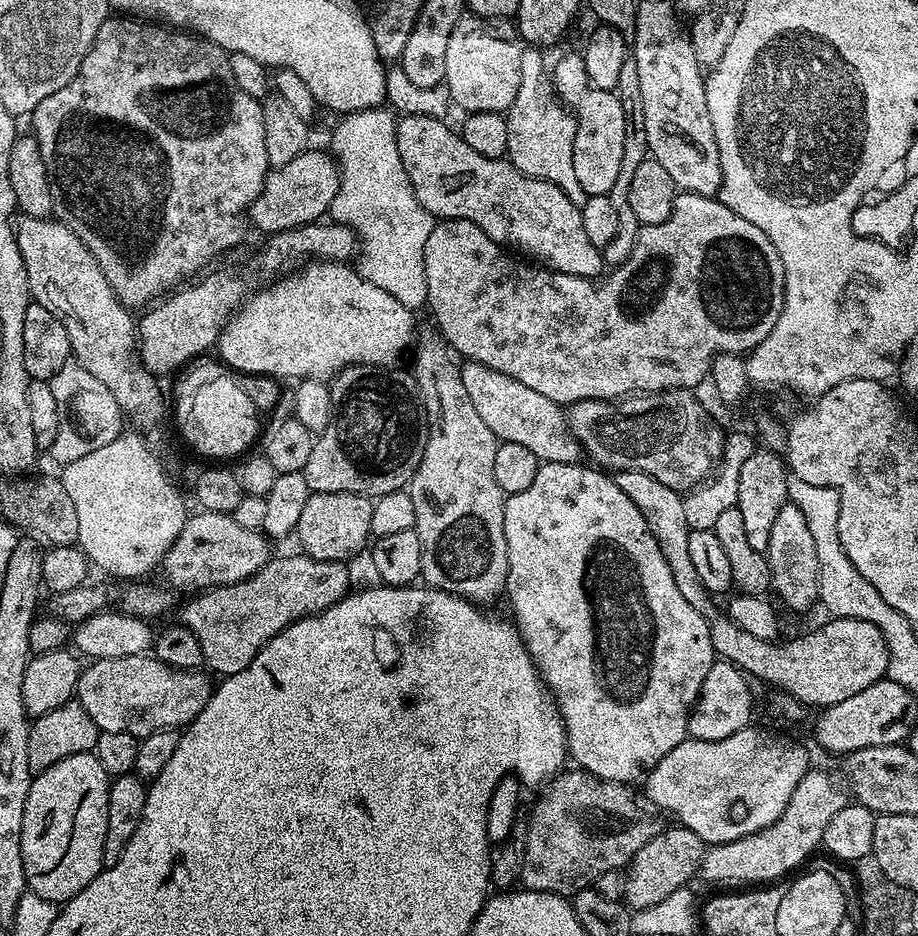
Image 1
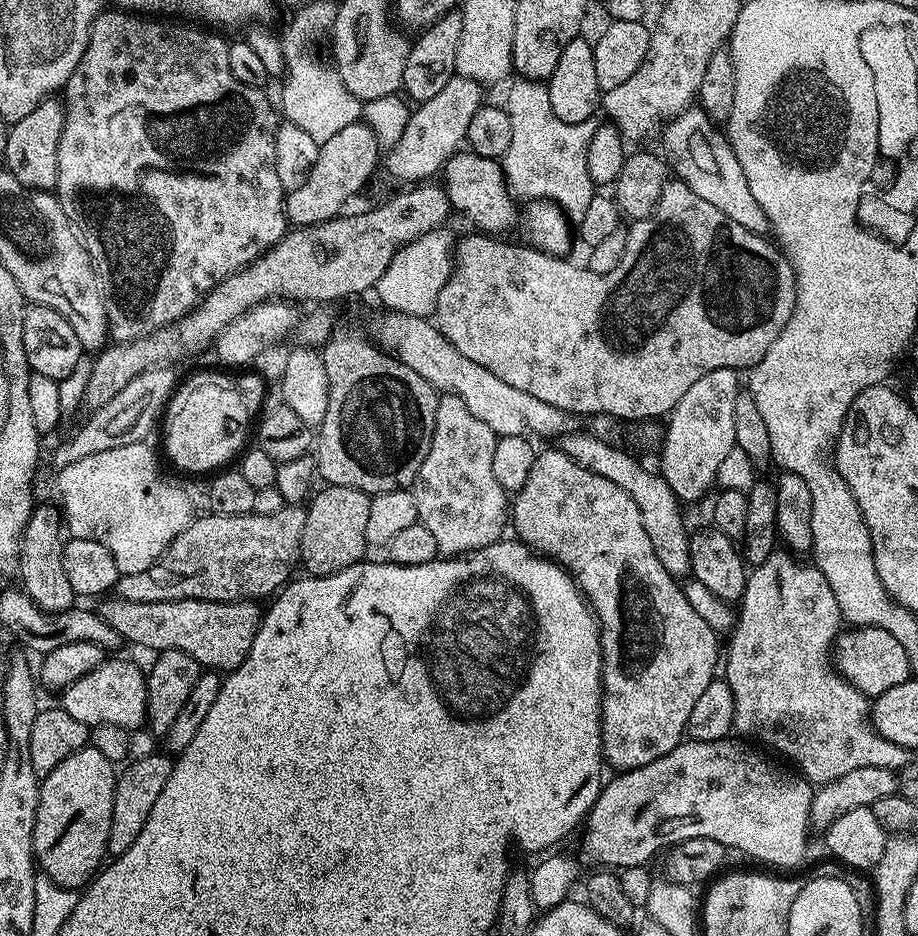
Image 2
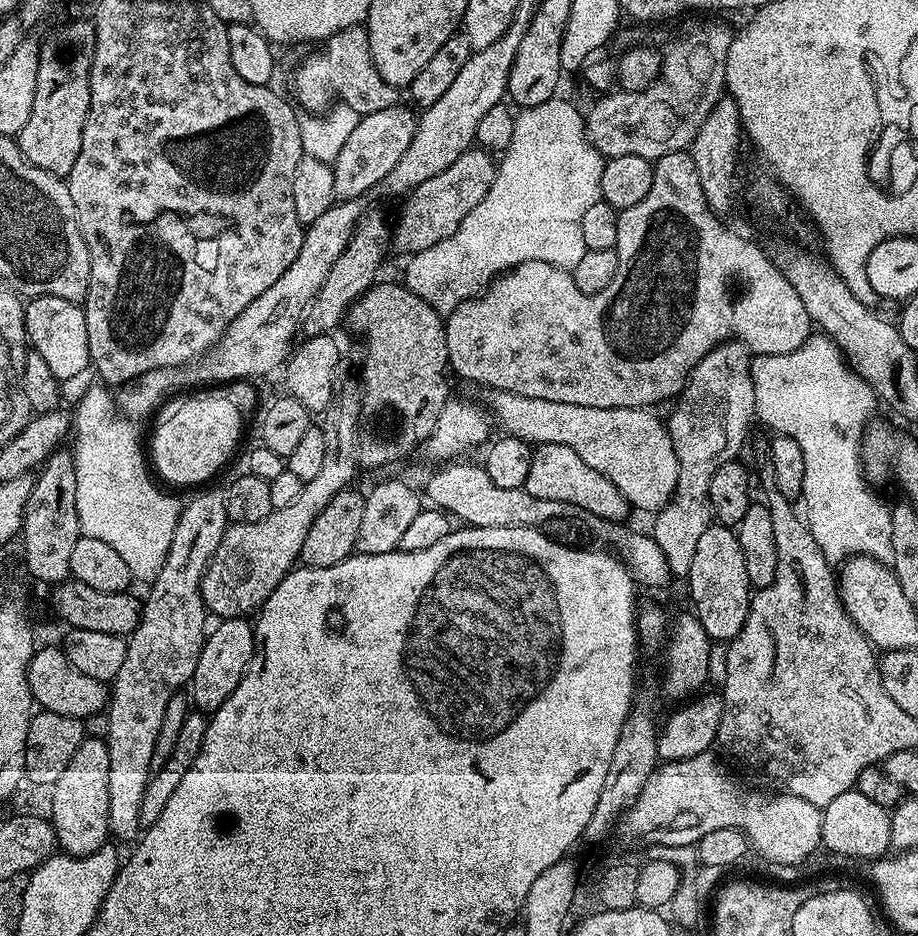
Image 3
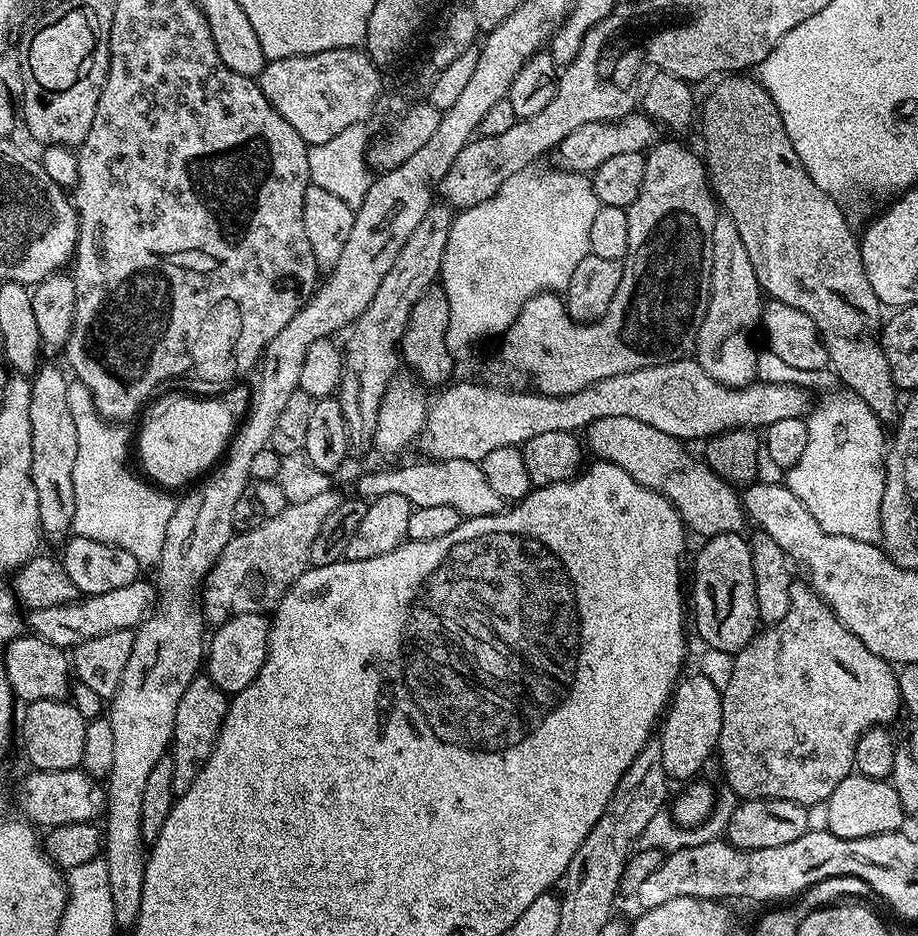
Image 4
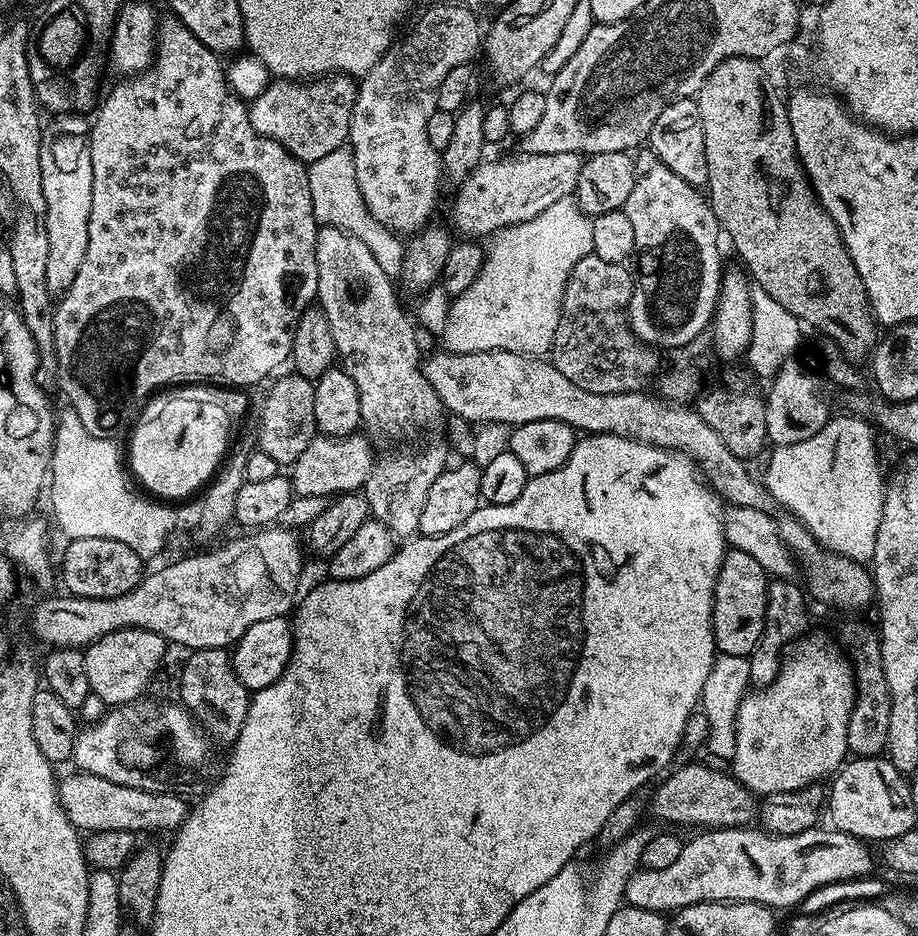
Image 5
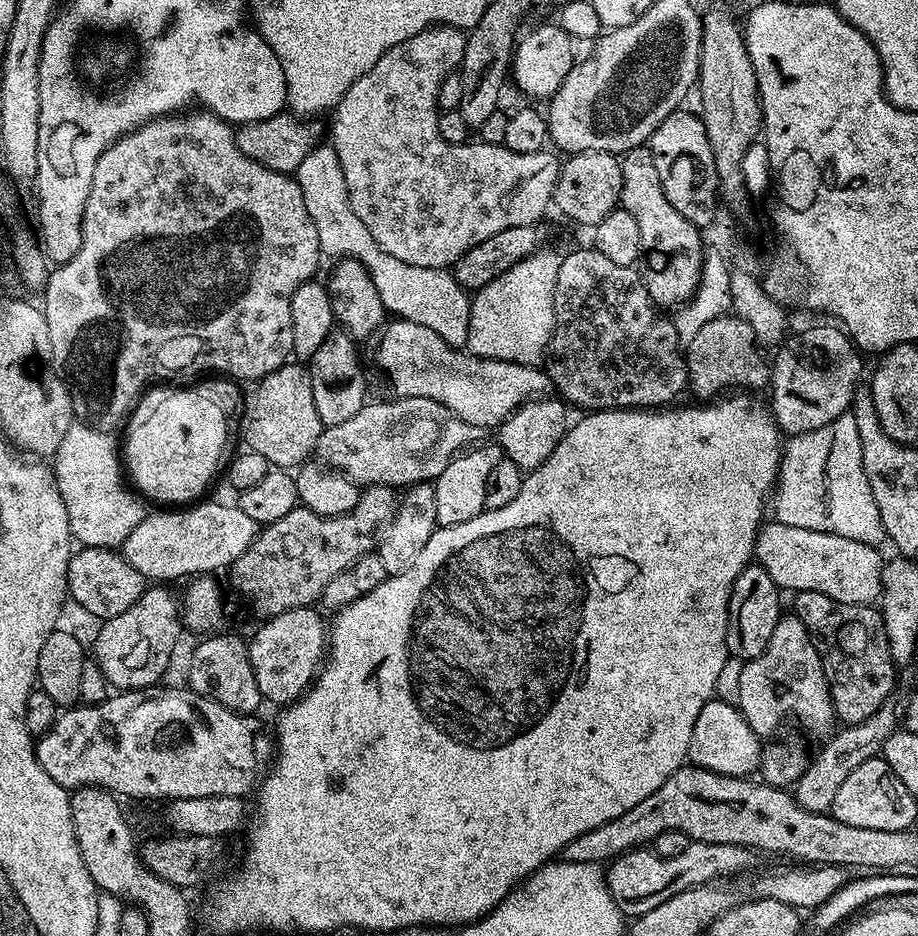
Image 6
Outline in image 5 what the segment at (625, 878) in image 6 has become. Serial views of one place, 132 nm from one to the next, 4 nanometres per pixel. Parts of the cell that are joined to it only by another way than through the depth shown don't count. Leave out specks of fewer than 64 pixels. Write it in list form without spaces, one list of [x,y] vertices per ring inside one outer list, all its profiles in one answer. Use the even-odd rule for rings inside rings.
[[[756,826],[701,831],[693,835],[696,837],[692,841],[689,839],[685,843],[682,854],[678,854],[678,859],[670,866],[665,866],[663,870],[640,868],[635,872],[624,887],[624,900],[633,908],[665,914],[675,914],[686,906],[717,902],[763,904],[766,908],[779,910],[802,903],[808,895],[812,896],[828,884],[871,877],[872,852],[868,849],[871,847],[856,836],[825,828],[817,826],[793,836],[774,836]]]

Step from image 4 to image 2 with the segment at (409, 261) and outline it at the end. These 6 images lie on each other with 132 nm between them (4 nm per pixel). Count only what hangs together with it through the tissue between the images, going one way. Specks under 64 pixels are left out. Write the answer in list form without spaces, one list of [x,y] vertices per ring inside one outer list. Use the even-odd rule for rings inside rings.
[[[285,506],[278,514],[269,516],[203,515],[197,515],[146,570],[121,576],[114,589],[115,595],[126,602],[260,602],[263,596],[279,593],[293,579],[292,571],[300,564],[302,526],[306,522],[303,507]]]

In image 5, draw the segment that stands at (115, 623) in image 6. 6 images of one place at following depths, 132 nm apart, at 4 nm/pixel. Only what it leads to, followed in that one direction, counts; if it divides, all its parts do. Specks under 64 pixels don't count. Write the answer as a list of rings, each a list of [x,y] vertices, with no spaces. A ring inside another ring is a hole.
[[[142,628],[114,630],[83,649],[86,662],[86,679],[90,682],[92,694],[102,698],[107,706],[128,704],[141,699],[152,680],[152,675],[164,660],[166,641],[158,634]]]

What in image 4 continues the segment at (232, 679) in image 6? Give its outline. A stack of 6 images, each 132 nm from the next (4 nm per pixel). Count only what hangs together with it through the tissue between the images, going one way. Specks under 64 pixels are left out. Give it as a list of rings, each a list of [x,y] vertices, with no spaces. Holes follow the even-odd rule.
[[[198,674],[186,686],[182,699],[178,701],[178,714],[174,714],[174,730],[172,731],[171,755],[174,757],[174,782],[172,783],[173,797],[186,794],[190,786],[194,786],[194,778],[202,770],[202,766],[210,758],[216,745],[218,734],[222,730],[222,722],[228,713],[229,697],[207,674]]]

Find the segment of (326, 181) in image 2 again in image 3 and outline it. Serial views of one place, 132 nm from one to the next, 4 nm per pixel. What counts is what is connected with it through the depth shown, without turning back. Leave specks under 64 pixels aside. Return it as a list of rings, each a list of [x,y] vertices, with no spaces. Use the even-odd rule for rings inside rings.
[[[398,102],[386,110],[374,110],[374,114],[361,116],[358,126],[350,130],[350,138],[346,138],[338,158],[331,164],[337,201],[361,199],[365,195],[363,192],[375,189],[398,164],[398,158],[402,158],[414,136],[418,119],[417,113],[408,108]]]

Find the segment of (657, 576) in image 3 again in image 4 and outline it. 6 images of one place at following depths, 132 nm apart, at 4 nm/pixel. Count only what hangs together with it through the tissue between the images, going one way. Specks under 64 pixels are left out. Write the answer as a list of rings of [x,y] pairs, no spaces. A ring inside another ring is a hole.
[[[420,458],[417,464],[404,464],[393,472],[366,472],[356,482],[355,495],[359,499],[373,500],[391,492],[402,494],[413,508],[422,506],[454,506],[461,517],[493,516],[504,511],[506,502],[486,483],[475,460],[433,460]]]

